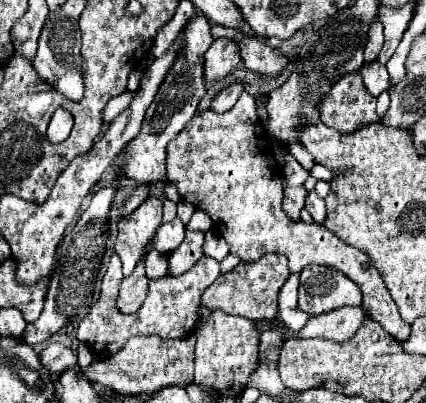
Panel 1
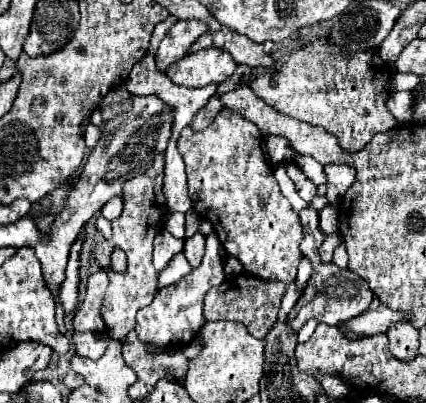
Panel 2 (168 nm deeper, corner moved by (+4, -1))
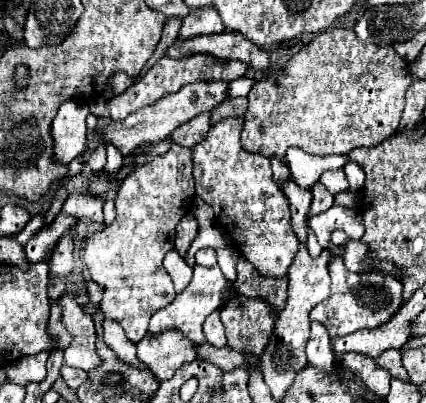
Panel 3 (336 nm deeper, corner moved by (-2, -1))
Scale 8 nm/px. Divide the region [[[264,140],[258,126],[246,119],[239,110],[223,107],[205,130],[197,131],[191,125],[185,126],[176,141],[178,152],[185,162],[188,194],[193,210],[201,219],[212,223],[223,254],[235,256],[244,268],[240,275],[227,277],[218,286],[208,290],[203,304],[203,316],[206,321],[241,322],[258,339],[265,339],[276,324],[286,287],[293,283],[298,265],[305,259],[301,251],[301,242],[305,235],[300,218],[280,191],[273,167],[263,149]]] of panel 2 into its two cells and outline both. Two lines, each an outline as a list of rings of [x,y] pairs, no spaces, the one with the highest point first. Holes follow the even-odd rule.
[[[223,107],[205,130],[185,126],[176,147],[185,162],[192,208],[201,219],[212,223],[223,254],[235,256],[250,275],[289,285],[305,259],[301,251],[305,235],[298,213],[280,191],[263,149],[264,140],[258,126],[239,110]]]
[[[243,272],[240,275],[227,277],[218,286],[214,286],[206,293],[203,304],[203,316],[206,321],[231,320],[241,322],[252,336],[265,339],[278,320],[278,311],[287,285],[278,280],[265,280],[259,276]]]

